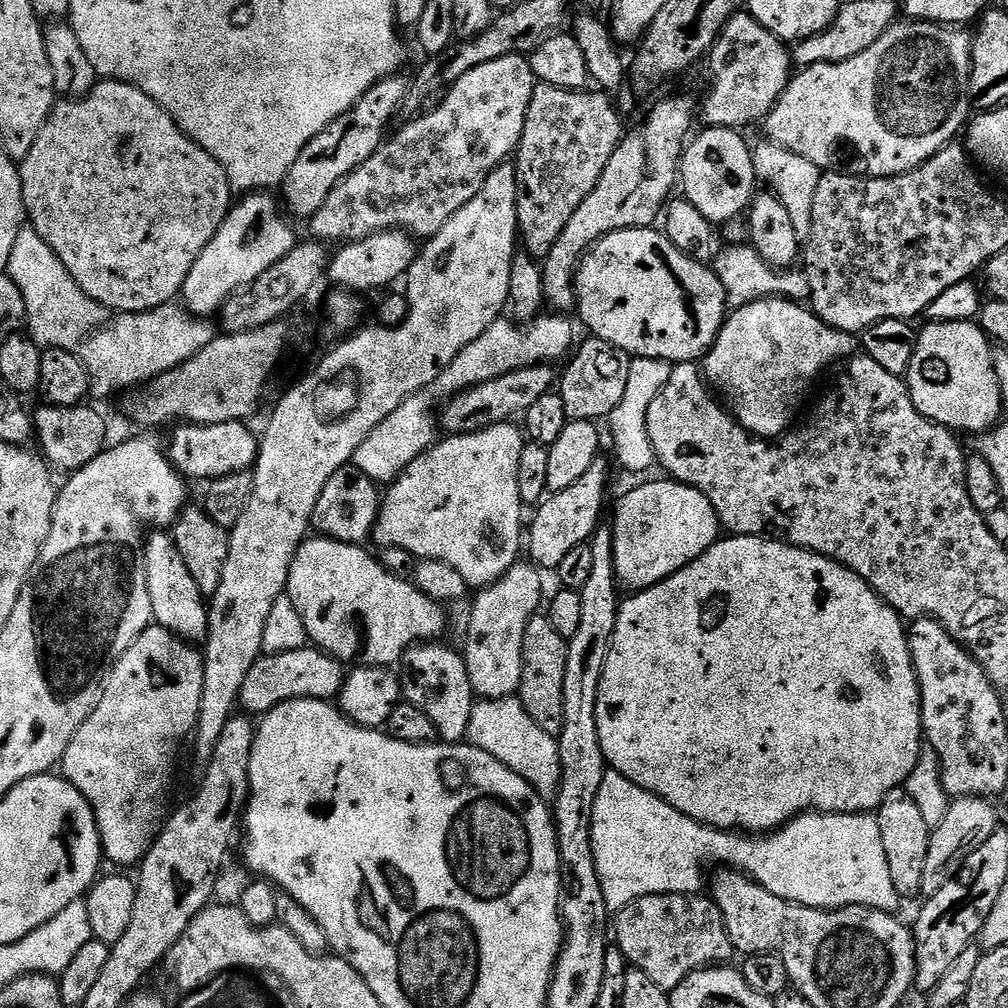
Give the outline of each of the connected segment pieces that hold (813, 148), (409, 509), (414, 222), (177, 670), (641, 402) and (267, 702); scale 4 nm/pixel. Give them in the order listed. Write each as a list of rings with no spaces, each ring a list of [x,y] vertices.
[[[901,19],[888,27],[886,34],[870,46],[870,50],[862,50],[862,54],[854,54],[854,58],[846,58],[846,62],[837,64],[815,64],[809,68],[800,68],[788,81],[788,86],[778,102],[772,108],[769,116],[764,117],[762,127],[763,135],[769,140],[773,140],[778,146],[782,146],[804,156],[814,166],[821,170],[835,170],[847,172],[850,176],[863,176],[871,178],[873,176],[900,176],[904,172],[914,170],[919,164],[926,161],[936,152],[941,152],[947,144],[953,143],[956,136],[965,131],[970,117],[974,112],[974,97],[970,91],[972,86],[972,37],[971,31],[954,24],[935,24],[925,20]]]
[[[505,422],[483,428],[481,432],[471,432],[461,436],[445,435],[443,438],[437,439],[432,447],[427,448],[418,458],[414,458],[414,462],[410,462],[410,466],[406,466],[406,470],[401,472],[397,480],[387,485],[386,491],[383,493],[380,513],[374,529],[374,540],[377,540],[377,545],[380,548],[402,546],[402,550],[410,550],[410,554],[414,554],[420,560],[446,562],[450,566],[454,566],[454,570],[458,570],[458,574],[462,574],[462,578],[466,578],[469,589],[472,590],[486,588],[498,578],[502,578],[506,574],[506,570],[510,570],[518,563],[519,556],[516,555],[522,552],[522,524],[520,528],[522,505],[518,494],[518,458],[522,458],[526,436],[519,427],[516,429],[514,425],[515,423]]]
[[[524,54],[494,58],[494,62],[486,62],[476,69],[470,70],[470,74],[462,74],[462,78],[458,78],[458,82],[451,84],[445,91],[444,101],[442,106],[438,106],[438,110],[421,114],[415,120],[407,121],[403,125],[405,128],[396,137],[393,135],[391,138],[385,139],[375,154],[366,158],[366,162],[362,162],[362,166],[358,166],[345,180],[338,182],[338,186],[334,186],[334,190],[330,190],[330,198],[326,198],[326,202],[322,202],[322,210],[318,210],[318,214],[310,217],[311,235],[321,242],[329,242],[328,240],[351,242],[366,238],[370,234],[393,230],[403,230],[416,238],[421,238],[420,236],[431,238],[434,234],[438,234],[438,230],[442,230],[442,226],[446,226],[446,222],[450,222],[450,218],[454,214],[458,214],[458,210],[462,210],[462,206],[466,206],[466,202],[470,202],[470,198],[474,198],[474,194],[478,194],[478,190],[482,190],[482,182],[486,182],[486,178],[490,178],[494,169],[499,164],[505,163],[515,153],[522,138],[522,126],[526,122],[526,110],[530,106],[537,83],[531,59]]]
[[[150,626],[128,647],[126,654],[122,654],[122,658],[112,668],[111,672],[108,673],[108,679],[102,685],[98,706],[94,706],[90,718],[86,718],[86,722],[82,722],[82,726],[78,726],[78,734],[74,734],[70,746],[66,746],[66,754],[62,761],[62,775],[65,780],[70,781],[84,795],[86,802],[90,802],[90,806],[95,810],[98,830],[100,831],[100,847],[103,859],[107,863],[109,860],[110,863],[117,864],[120,867],[117,869],[135,869],[140,861],[143,860],[144,855],[152,849],[152,843],[160,837],[160,831],[164,829],[164,822],[170,815],[168,791],[172,788],[172,771],[176,768],[176,755],[180,752],[180,743],[187,736],[189,739],[190,733],[195,729],[196,719],[200,713],[203,685],[203,655],[193,645],[189,644],[187,640],[181,640],[179,636],[175,636],[172,632],[165,630],[165,628]]]
[[[637,356],[630,362],[630,379],[626,381],[626,394],[622,398],[622,402],[618,402],[614,413],[614,421],[616,420],[616,460],[628,472],[648,472],[651,468],[657,467],[656,455],[654,454],[654,446],[650,446],[650,434],[646,427],[646,415],[650,408],[650,403],[654,402],[654,397],[666,386],[667,379],[673,370],[671,361],[662,359],[650,359]]]
[[[315,646],[290,650],[273,656],[261,654],[254,662],[254,666],[250,666],[250,674],[246,674],[246,682],[242,682],[239,707],[253,717],[262,718],[282,702],[291,700],[332,702],[340,695],[345,675],[346,668],[341,661],[335,660],[327,652],[321,652]]]

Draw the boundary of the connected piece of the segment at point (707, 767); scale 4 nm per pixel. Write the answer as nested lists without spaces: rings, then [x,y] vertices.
[[[733,536],[717,539],[694,562],[690,562],[682,570],[678,570],[662,583],[652,588],[637,591],[629,600],[625,599],[620,605],[618,622],[614,626],[612,649],[606,658],[606,666],[602,674],[602,682],[598,686],[598,702],[596,703],[596,721],[598,722],[598,738],[602,746],[605,765],[611,771],[630,778],[638,786],[652,792],[658,798],[665,800],[674,810],[686,814],[691,820],[700,824],[707,824],[709,828],[722,828],[725,830],[739,830],[745,834],[767,834],[775,829],[783,828],[796,816],[805,812],[862,812],[872,814],[879,809],[885,800],[889,799],[897,790],[907,785],[914,766],[920,761],[920,750],[924,740],[924,722],[921,712],[920,683],[914,670],[914,662],[908,645],[908,628],[905,621],[894,611],[890,605],[885,604],[882,597],[854,570],[826,558],[817,552],[799,548],[779,538],[768,536]]]

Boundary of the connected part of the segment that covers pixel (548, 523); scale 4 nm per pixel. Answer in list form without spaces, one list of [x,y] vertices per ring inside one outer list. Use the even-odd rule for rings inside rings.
[[[598,458],[594,462],[594,466],[590,466],[590,470],[586,470],[586,474],[582,474],[582,478],[578,478],[578,482],[574,482],[574,486],[570,486],[570,490],[551,493],[535,509],[536,517],[533,518],[532,525],[529,528],[527,525],[526,528],[526,552],[532,555],[529,556],[531,563],[541,570],[559,569],[562,558],[566,558],[566,554],[570,554],[570,550],[574,550],[574,546],[589,543],[597,528],[601,527],[600,515],[604,512],[604,495],[607,492],[608,464],[604,458]]]

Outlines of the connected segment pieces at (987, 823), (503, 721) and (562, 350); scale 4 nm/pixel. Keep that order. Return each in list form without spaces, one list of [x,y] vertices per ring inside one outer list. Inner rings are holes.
[[[959,797],[949,805],[942,825],[933,829],[930,853],[927,855],[925,873],[922,876],[921,893],[925,897],[933,896],[947,882],[952,881],[970,854],[978,850],[1000,827],[998,812],[993,804],[995,803],[987,797]]]
[[[507,696],[501,700],[477,699],[472,706],[466,740],[478,750],[486,750],[486,754],[498,758],[502,766],[514,770],[514,774],[521,776],[545,801],[555,801],[556,791],[560,789],[560,745],[553,733],[547,732],[533,716],[526,714],[526,706],[522,706],[518,698]]]
[[[541,314],[532,323],[523,326],[508,318],[494,321],[484,331],[482,338],[470,342],[470,346],[466,346],[466,350],[462,350],[462,354],[458,354],[454,362],[450,362],[448,369],[436,380],[435,387],[441,388],[445,392],[443,395],[451,398],[458,392],[473,388],[475,384],[490,382],[507,372],[529,368],[535,364],[557,362],[560,359],[563,361],[574,348],[574,330],[568,319],[564,314]]]

